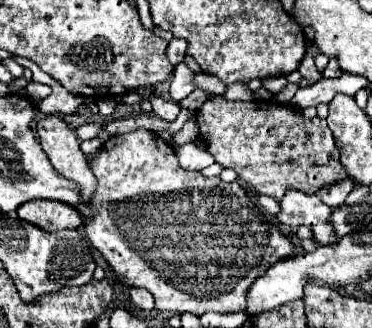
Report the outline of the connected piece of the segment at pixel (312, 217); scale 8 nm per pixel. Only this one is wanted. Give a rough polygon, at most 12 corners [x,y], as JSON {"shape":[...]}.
{"shape":[[288,190],[278,220],[308,226],[318,244],[332,246],[332,208],[318,194]]}

